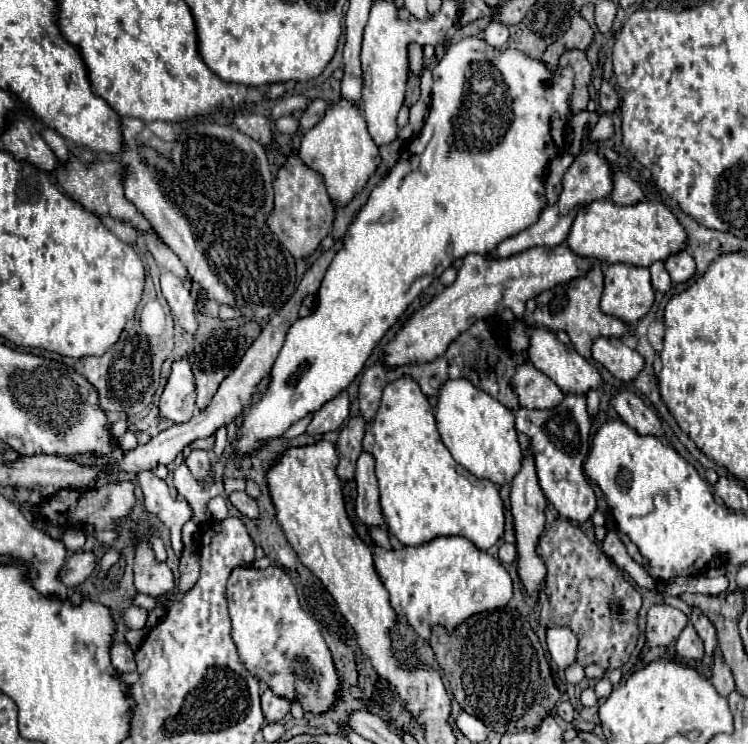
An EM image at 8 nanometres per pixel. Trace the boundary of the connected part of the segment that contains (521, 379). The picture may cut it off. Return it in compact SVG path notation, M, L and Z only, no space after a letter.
M520 363L510 381L518 403L526 409L548 409L560 403L562 389L532 363Z

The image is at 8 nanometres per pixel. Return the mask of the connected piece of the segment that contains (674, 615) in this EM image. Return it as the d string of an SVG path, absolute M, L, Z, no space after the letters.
M666 603L652 605L648 609L648 625L646 625L648 643L645 644L639 655L639 662L651 648L672 645L678 639L680 631L684 629L686 621L688 621L688 617L680 609L674 609Z

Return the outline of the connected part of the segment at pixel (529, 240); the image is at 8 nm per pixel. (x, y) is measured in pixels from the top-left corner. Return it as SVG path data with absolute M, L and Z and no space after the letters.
M586 149L582 151L574 163L568 167L564 179L562 179L562 193L560 193L560 201L556 201L554 205L546 205L540 213L538 223L534 223L532 227L524 229L524 233L518 233L516 237L510 237L506 241L502 241L496 251L492 255L488 255L490 259L506 259L512 255L518 255L530 247L556 247L560 243L566 241L568 231L572 227L572 221L576 217L576 213L584 207L588 207L592 201L598 199L606 199L608 193L612 191L612 181L610 181L610 163L604 161L602 157L598 157L596 149Z

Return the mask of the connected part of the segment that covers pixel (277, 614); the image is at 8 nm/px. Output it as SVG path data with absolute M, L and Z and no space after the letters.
M270 565L268 569L256 569L256 567L236 567L228 579L228 609L232 619L232 639L238 647L240 659L244 661L246 669L256 675L258 679L266 681L268 687L280 695L288 697L290 701L298 701L304 711L326 711L336 699L338 691L338 675L330 657L330 651L322 639L322 633L316 625L316 621L300 607L296 589L290 581L290 577L284 573L284 569Z

